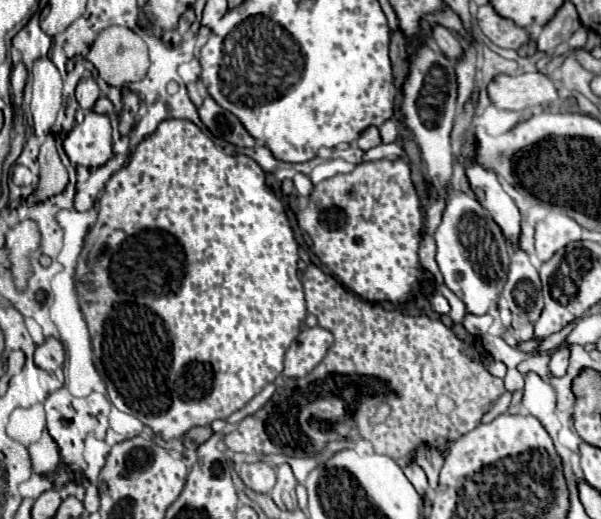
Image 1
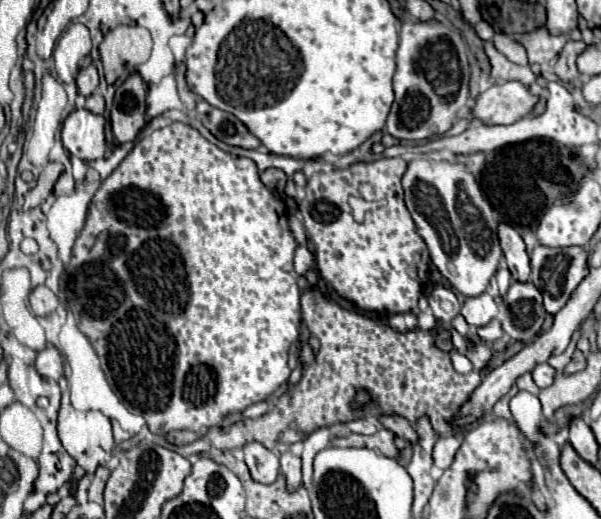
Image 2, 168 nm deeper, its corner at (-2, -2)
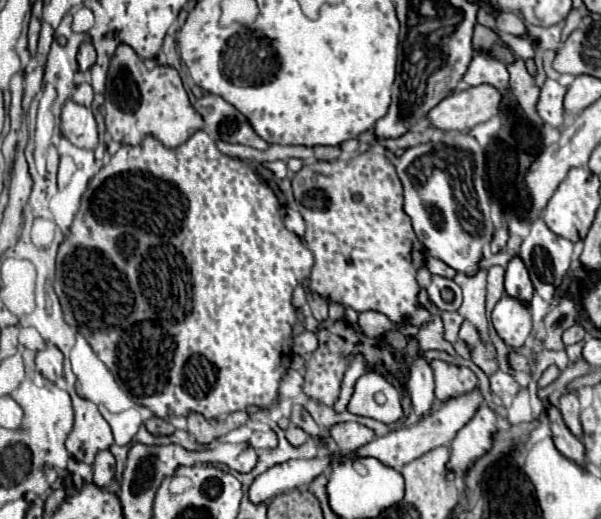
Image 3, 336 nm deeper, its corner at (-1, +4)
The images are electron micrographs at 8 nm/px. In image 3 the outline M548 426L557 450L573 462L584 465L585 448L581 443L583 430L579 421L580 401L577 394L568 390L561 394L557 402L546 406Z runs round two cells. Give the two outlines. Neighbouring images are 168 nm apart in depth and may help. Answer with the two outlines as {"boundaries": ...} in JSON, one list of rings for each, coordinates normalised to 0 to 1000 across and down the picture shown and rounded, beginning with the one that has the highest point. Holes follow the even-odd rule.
{"boundaries":[[[[945,751],[940,759],[930,763],[925,778],[928,780],[928,790],[933,792],[935,805],[947,823],[947,829],[950,829],[957,842],[967,846],[970,829],[967,811],[963,811],[965,773],[960,767],[960,759]]],[[[922,775],[908,782],[908,798],[912,807],[912,821],[917,825],[920,852],[927,867],[953,890],[963,896],[972,896],[973,863],[967,854],[967,846],[952,836],[947,823],[940,817],[933,792],[928,790],[928,780]]]]}

